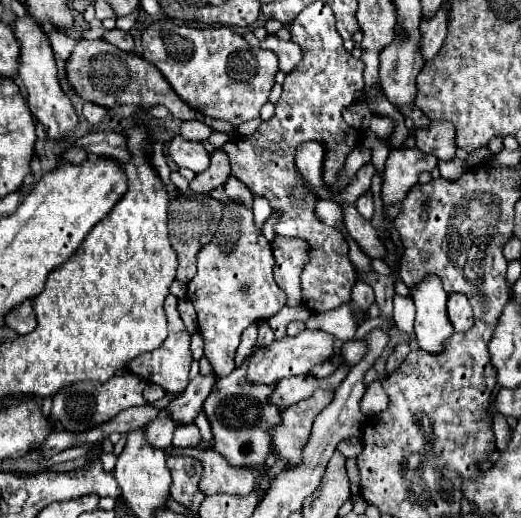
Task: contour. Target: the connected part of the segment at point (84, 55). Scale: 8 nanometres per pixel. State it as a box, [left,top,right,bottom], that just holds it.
[66,40,236,134]

